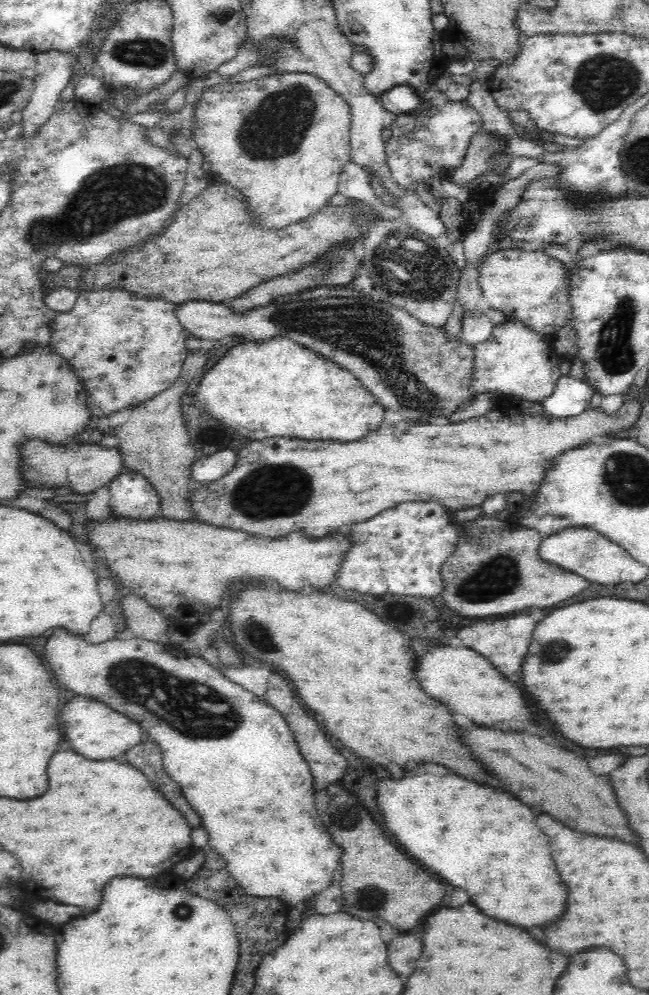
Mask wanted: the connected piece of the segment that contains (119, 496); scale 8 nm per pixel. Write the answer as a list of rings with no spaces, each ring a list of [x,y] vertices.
[[[125,469],[109,482],[108,488],[112,514],[142,520],[160,516],[161,498],[142,473]]]

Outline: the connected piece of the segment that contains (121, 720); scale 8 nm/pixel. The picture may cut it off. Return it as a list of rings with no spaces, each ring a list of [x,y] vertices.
[[[76,696],[72,702],[68,702],[62,708],[62,728],[66,740],[72,744],[72,750],[84,756],[86,760],[102,762],[102,760],[114,760],[123,758],[126,752],[142,743],[143,730],[133,720],[106,708],[101,702],[86,700],[82,696]]]

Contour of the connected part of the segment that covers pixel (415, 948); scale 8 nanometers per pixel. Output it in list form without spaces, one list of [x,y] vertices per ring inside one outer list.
[[[414,934],[398,936],[388,944],[390,966],[404,978],[408,978],[414,972],[420,954],[422,954],[422,940],[418,940]]]

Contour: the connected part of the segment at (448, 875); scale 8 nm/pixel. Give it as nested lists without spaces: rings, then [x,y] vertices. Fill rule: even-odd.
[[[418,764],[414,770],[404,772],[400,780],[378,780],[376,802],[388,830],[407,854],[416,856],[454,888],[466,890],[484,914],[514,926],[540,926],[556,920],[564,910],[566,888],[550,858],[548,838],[540,830],[534,812],[512,796],[484,784],[468,782],[440,764]]]

